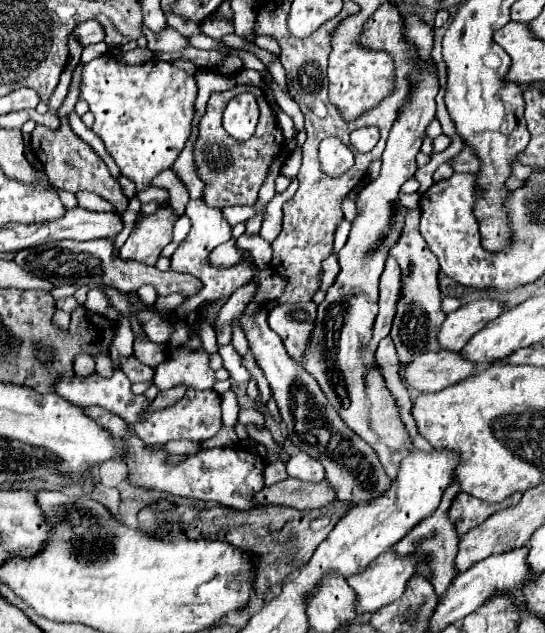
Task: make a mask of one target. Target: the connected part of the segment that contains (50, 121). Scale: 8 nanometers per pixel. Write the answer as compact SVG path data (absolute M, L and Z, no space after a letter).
M28 109L28 115L30 115L30 119L36 121L36 123L42 123L42 125L46 125L46 127L58 127L58 119L56 119L52 113L40 115L40 113L36 113L34 109Z

